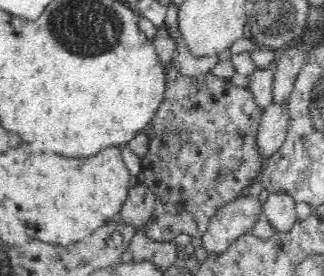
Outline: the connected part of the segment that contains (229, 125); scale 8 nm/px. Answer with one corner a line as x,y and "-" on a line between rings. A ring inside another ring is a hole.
158,27
158,32
152,42
159,59
165,63
167,78
164,100
155,112
151,123
143,129
150,139
150,149
147,153
149,159
146,156
145,159
142,159
140,178
154,193
156,220
148,225
146,235
150,235
157,242
167,242
173,240
180,233
202,236
215,212
237,196
244,195
247,187
259,178
259,173
265,163
265,155
258,139
258,127
264,108
256,102
248,87
233,86
228,84
225,79
213,77
211,73
201,77
177,74
177,70
168,65
169,57
173,55
175,46
173,46
171,38
167,36
165,28
-
221,167
230,168
230,177
223,178
221,182
213,182
212,173
-
187,195
194,199
194,206
191,206
190,210
182,217
171,217
171,207
175,205
175,201
187,199

